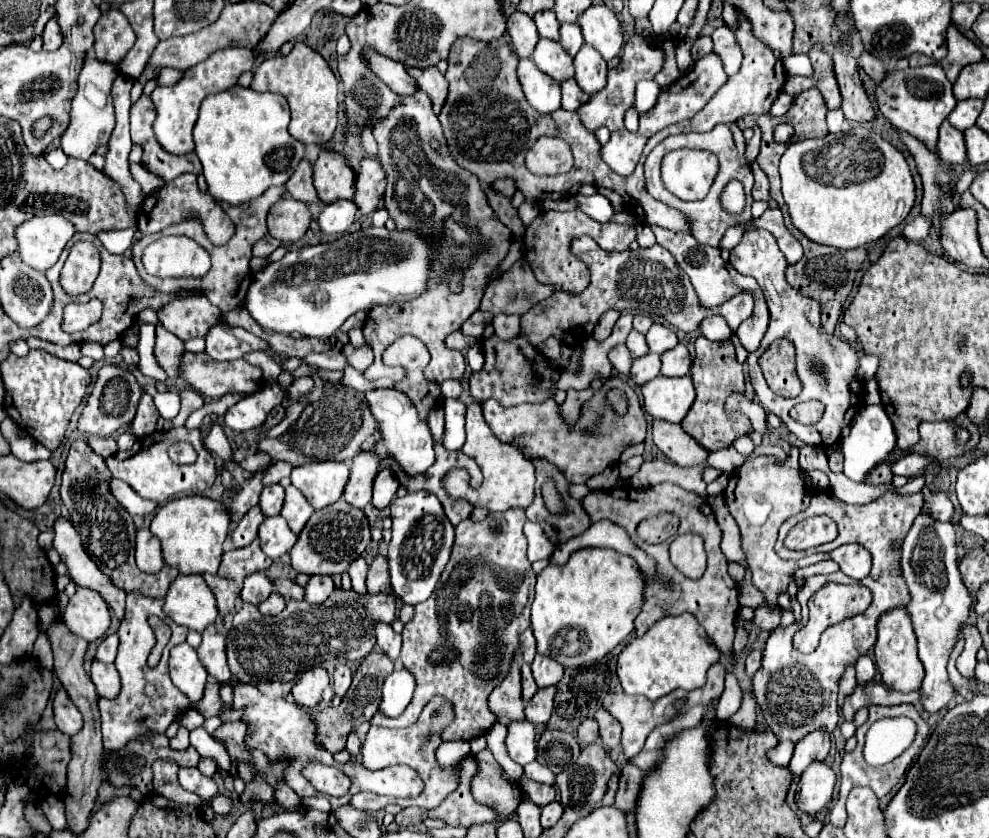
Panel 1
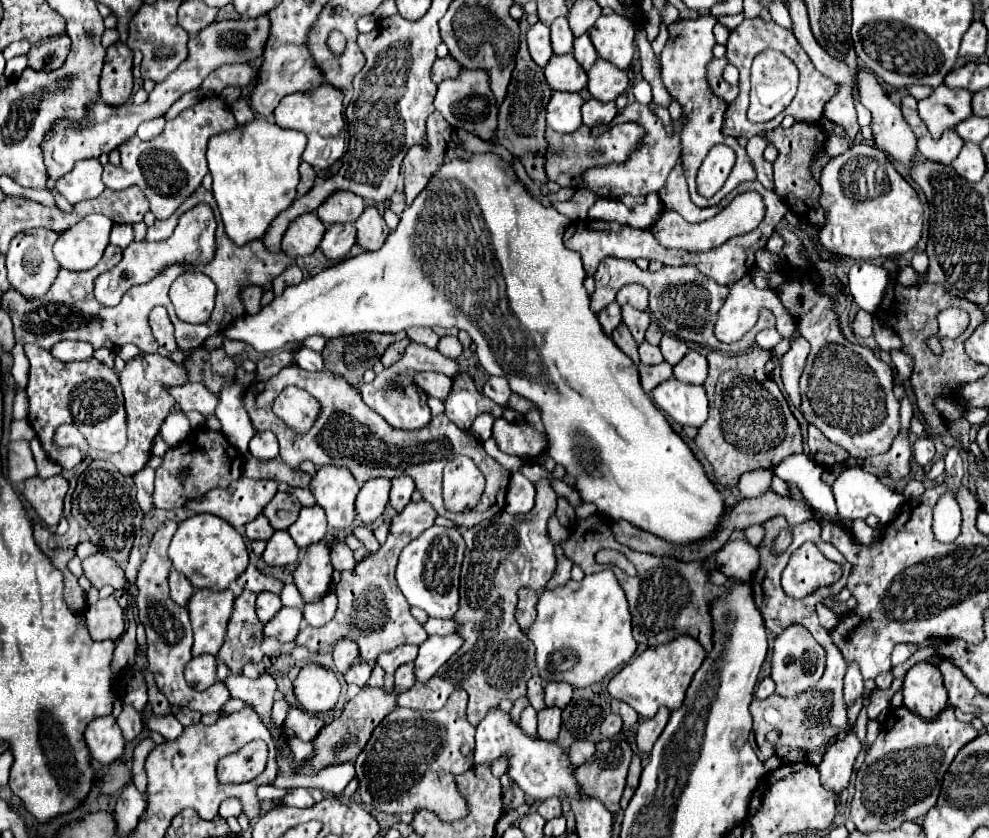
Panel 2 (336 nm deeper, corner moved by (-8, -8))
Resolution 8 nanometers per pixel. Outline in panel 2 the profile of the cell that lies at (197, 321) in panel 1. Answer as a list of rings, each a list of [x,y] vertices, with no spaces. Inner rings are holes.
[[[184,272],[170,288],[176,316],[190,324],[208,321],[215,306],[216,285],[200,272]]]

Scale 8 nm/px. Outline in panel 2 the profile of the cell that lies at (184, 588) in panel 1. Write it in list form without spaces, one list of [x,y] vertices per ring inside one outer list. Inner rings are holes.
[[[196,590],[188,602],[190,622],[194,630],[192,654],[216,654],[226,636],[226,624],[232,614],[232,590]]]

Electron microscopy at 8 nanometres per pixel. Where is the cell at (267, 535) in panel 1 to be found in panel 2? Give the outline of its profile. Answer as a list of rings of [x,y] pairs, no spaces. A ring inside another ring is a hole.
[[[280,530],[280,532],[274,532],[272,538],[268,540],[262,560],[268,566],[288,566],[298,560],[298,552],[300,548],[292,540],[292,536],[286,530]]]

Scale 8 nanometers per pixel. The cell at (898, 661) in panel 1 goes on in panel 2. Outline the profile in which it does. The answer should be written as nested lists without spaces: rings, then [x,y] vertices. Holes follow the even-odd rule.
[[[918,662],[906,672],[902,694],[904,706],[926,720],[936,718],[948,706],[942,674],[938,666],[930,662]]]

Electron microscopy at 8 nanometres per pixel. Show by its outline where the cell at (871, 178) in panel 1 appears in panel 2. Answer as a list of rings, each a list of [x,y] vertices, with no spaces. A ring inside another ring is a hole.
[[[854,144],[844,154],[834,156],[822,168],[818,180],[822,194],[820,206],[826,212],[826,224],[820,230],[820,244],[834,254],[872,262],[876,258],[888,258],[912,250],[922,236],[922,202],[916,190],[896,172],[888,156],[872,144]]]

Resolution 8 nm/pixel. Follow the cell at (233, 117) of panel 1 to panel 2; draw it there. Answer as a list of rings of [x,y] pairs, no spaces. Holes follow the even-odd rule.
[[[254,118],[230,132],[214,134],[208,140],[208,168],[214,178],[212,192],[228,238],[242,246],[262,238],[270,222],[296,198],[298,166],[306,136],[298,130],[280,128],[266,118]]]

